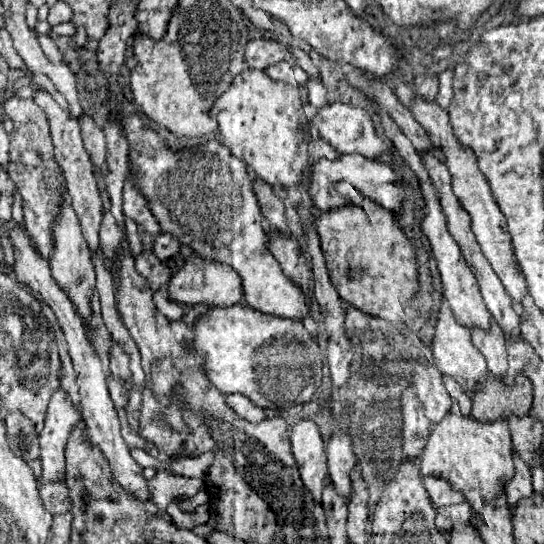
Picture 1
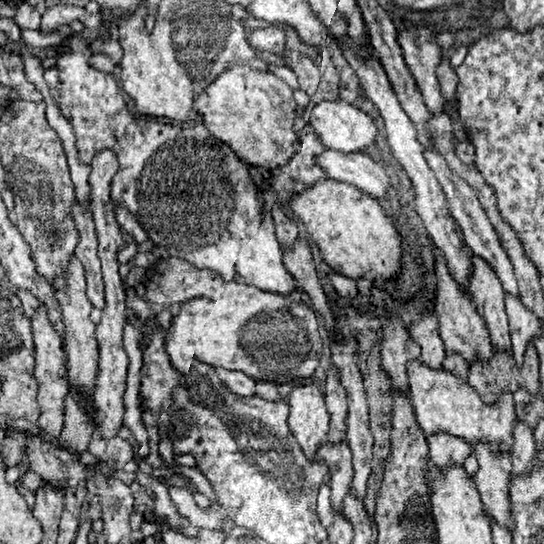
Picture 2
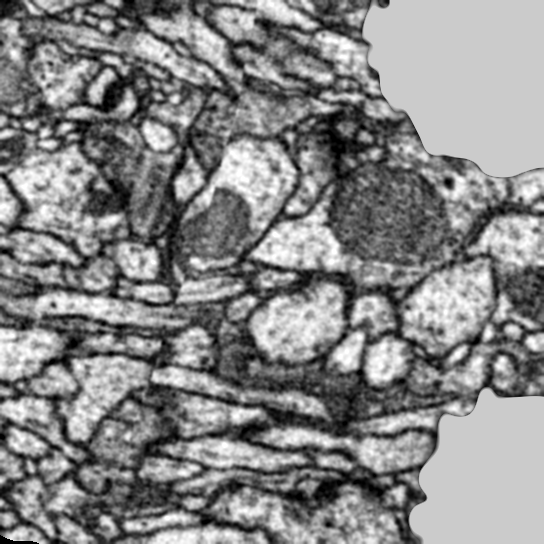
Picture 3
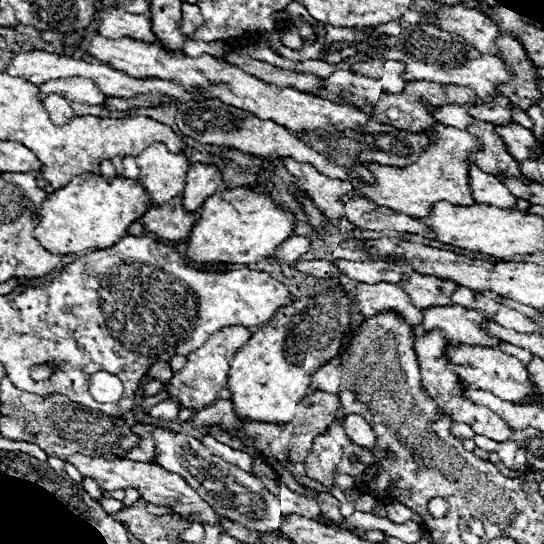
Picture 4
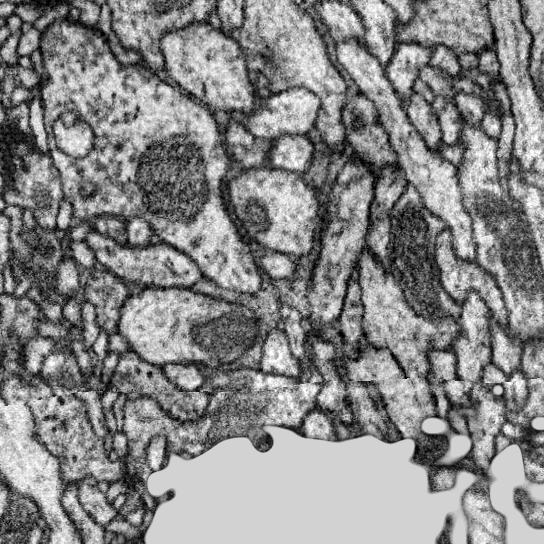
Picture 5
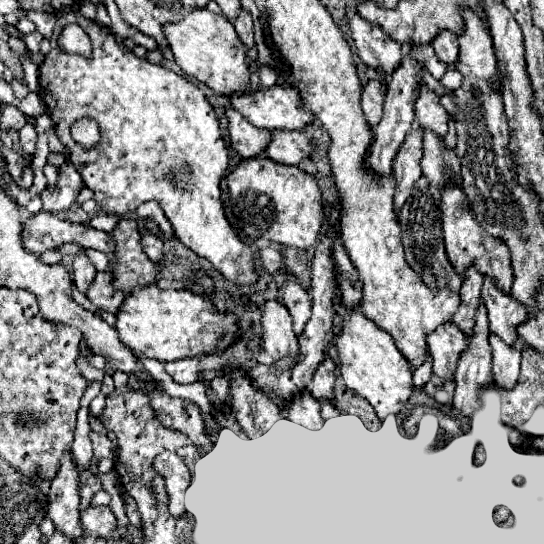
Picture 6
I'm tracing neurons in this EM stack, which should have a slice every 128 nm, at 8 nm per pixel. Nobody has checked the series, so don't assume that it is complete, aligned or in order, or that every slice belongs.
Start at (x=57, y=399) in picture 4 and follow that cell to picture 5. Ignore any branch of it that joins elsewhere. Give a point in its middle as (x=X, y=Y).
(x=37, y=185)

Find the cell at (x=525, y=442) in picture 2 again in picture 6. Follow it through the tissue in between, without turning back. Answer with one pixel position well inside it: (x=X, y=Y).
(x=506, y=360)

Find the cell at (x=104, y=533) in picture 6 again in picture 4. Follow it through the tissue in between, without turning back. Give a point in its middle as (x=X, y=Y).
(x=325, y=541)

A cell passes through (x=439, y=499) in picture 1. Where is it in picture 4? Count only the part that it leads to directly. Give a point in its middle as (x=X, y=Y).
(x=486, y=188)

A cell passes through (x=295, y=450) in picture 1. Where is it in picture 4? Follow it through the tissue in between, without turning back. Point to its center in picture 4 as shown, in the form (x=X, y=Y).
(x=371, y=299)

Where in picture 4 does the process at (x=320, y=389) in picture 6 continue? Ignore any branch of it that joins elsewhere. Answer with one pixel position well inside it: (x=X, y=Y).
(x=424, y=291)

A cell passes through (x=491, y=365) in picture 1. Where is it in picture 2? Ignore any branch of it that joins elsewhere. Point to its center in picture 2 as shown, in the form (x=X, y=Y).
(x=490, y=297)

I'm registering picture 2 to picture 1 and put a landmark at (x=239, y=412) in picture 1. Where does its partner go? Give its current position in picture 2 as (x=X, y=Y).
(x=240, y=393)

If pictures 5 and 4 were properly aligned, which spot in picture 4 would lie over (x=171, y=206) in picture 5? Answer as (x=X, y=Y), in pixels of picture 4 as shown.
(x=165, y=322)

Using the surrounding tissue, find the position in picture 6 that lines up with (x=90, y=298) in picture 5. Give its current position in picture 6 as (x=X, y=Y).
(x=100, y=297)

